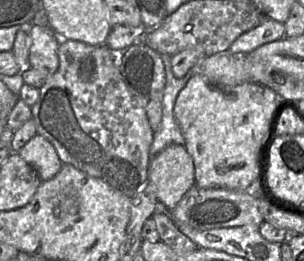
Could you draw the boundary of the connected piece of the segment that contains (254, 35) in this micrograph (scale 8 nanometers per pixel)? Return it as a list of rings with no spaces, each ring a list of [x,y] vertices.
[[[265,19],[259,26],[240,35],[229,47],[232,54],[247,54],[257,48],[285,37],[285,25]]]

